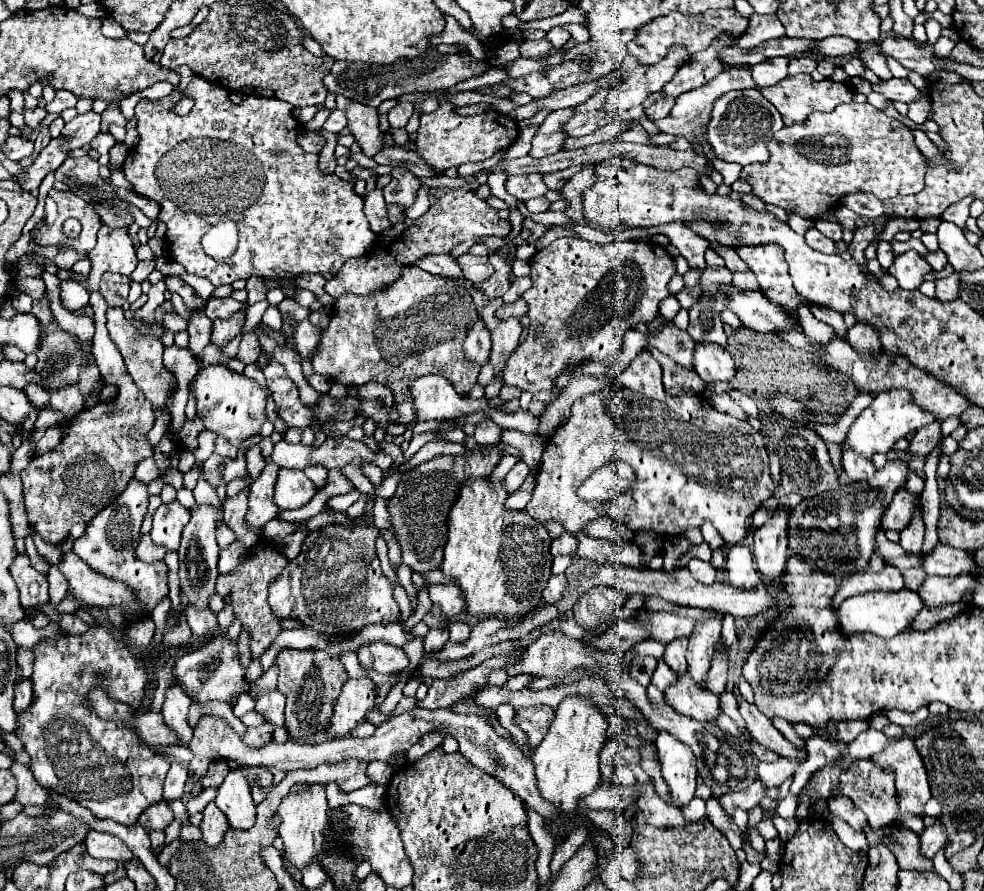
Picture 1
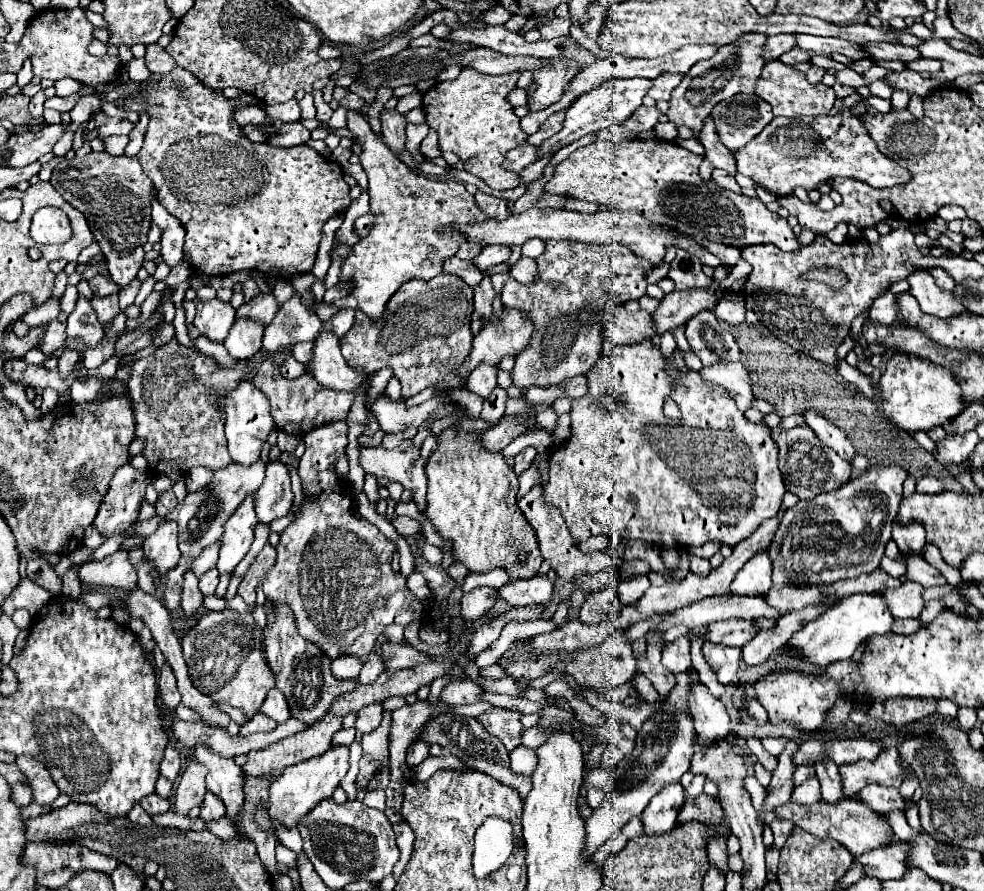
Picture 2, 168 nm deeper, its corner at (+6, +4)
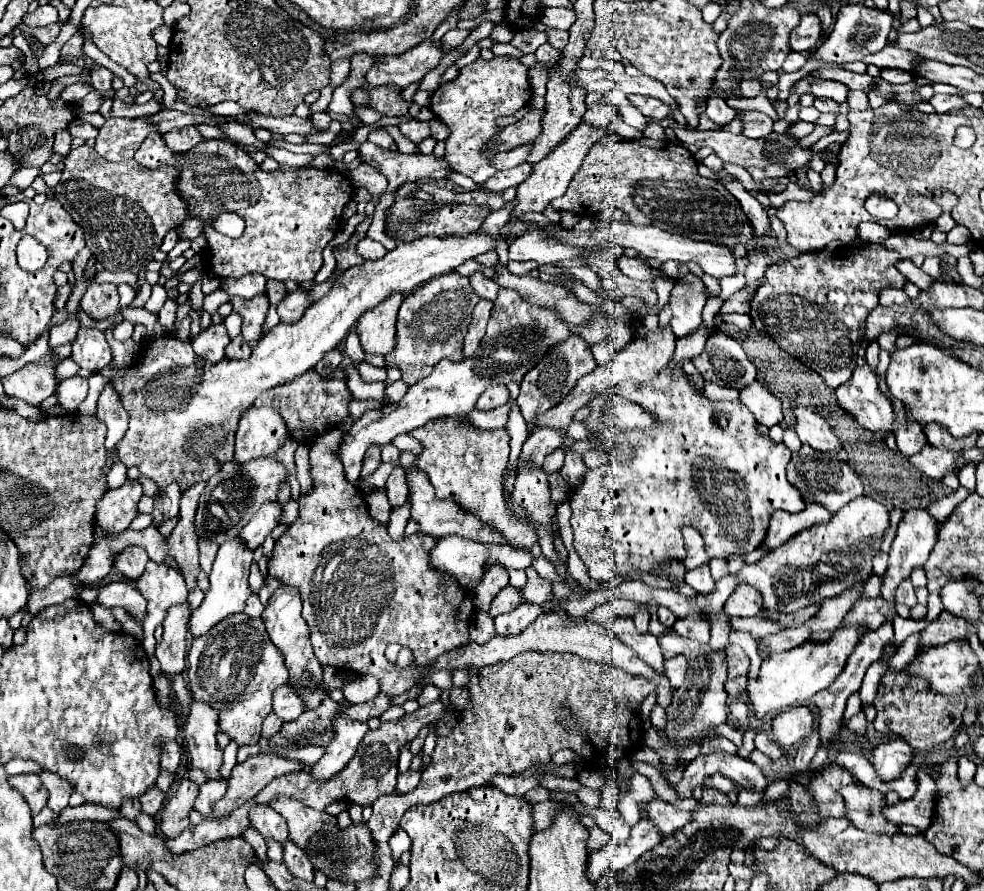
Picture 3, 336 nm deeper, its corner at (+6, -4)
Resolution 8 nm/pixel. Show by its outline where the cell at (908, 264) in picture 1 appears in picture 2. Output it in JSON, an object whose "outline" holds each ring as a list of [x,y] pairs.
{"outline":[[[929,269],[913,271],[913,275],[907,275],[907,283],[909,293],[919,301],[919,307],[929,315],[947,319],[951,315],[959,315],[965,311],[965,307],[959,301],[955,301],[951,293],[945,293],[935,285],[933,277],[929,275]]]}

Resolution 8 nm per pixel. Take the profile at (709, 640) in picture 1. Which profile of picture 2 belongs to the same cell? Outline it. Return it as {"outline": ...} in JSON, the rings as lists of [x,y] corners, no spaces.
{"outline":[[[691,669],[687,675],[691,679],[687,699],[695,731],[699,735],[699,743],[713,743],[715,739],[727,737],[731,733],[731,725],[725,705],[715,699],[701,681],[697,681],[699,673],[695,669]]]}

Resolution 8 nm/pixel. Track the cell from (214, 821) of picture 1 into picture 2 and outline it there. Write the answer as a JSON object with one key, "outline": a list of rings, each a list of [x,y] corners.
{"outline":[[[205,793],[205,801],[201,805],[201,819],[203,821],[219,821],[225,815],[225,805],[221,803],[221,799],[217,799],[213,793]]]}

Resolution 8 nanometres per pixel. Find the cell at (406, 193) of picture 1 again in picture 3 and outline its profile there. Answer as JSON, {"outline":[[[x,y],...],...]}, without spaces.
{"outline":[[[381,85],[371,89],[369,107],[383,115],[405,115],[408,113],[410,104],[401,97],[403,87],[399,85]]]}

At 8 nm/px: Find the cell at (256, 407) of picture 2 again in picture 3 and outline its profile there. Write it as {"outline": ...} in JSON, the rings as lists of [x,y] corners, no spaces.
{"outline":[[[249,407],[237,429],[235,461],[247,463],[257,457],[273,455],[287,441],[289,431],[275,409]]]}

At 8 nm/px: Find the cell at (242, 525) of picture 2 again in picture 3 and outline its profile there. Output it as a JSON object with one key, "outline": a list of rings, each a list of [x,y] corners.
{"outline":[[[231,539],[225,541],[219,547],[217,559],[213,563],[213,571],[209,575],[209,589],[205,593],[203,603],[193,611],[191,621],[189,621],[189,633],[191,637],[201,637],[205,635],[211,627],[215,627],[221,619],[233,615],[233,613],[241,613],[245,609],[245,601],[249,595],[253,595],[253,589],[247,583],[249,577],[249,565],[251,565],[251,557],[253,553],[241,543],[241,539]]]}

